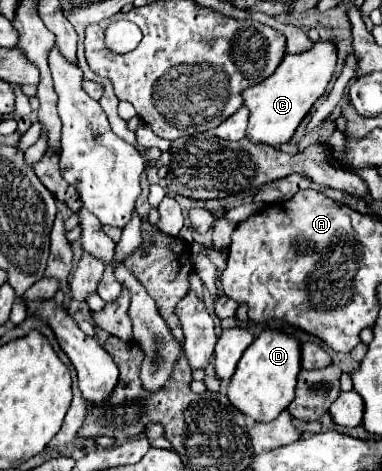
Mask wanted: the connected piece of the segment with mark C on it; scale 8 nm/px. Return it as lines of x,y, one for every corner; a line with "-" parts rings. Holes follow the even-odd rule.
318,41
310,51
304,51
300,55
286,55
280,67
274,75
264,79
262,83
248,87
242,93
244,107
240,107
234,115
230,115
222,125
216,127
216,137
228,139
228,141
240,141
246,133
246,137
252,143
264,143
272,147
280,147
282,143
288,143
302,119
308,115
316,99
320,99
326,91
326,85
334,73
336,67
336,45
332,41
-
250,111
250,121
248,121

